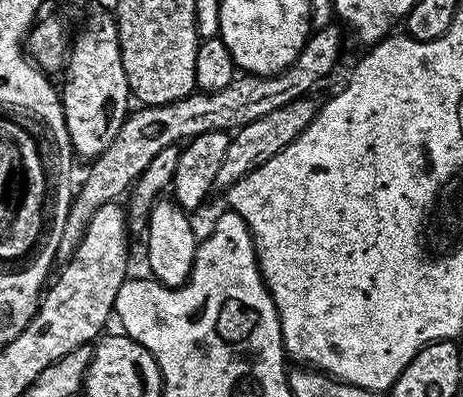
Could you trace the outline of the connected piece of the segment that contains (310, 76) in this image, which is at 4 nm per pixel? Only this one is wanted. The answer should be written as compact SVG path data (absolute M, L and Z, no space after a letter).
M336 23L311 32L294 62L276 75L246 73L236 76L224 89L193 93L166 105L141 106L136 109L140 111L133 110L124 120L122 129L118 129L118 137L114 137L114 141L106 145L97 159L87 164L88 172L85 173L76 196L71 197L69 202L69 215L66 217L66 227L62 232L56 259L66 261L72 256L74 249L78 249L78 241L82 241L86 233L86 225L90 225L90 217L94 217L94 213L98 213L102 205L117 202L143 173L146 165L154 161L157 153L162 153L162 149L183 144L202 133L236 130L288 105L290 101L307 96L311 87L326 78L337 65L342 49L342 33L344 34L343 28Z

